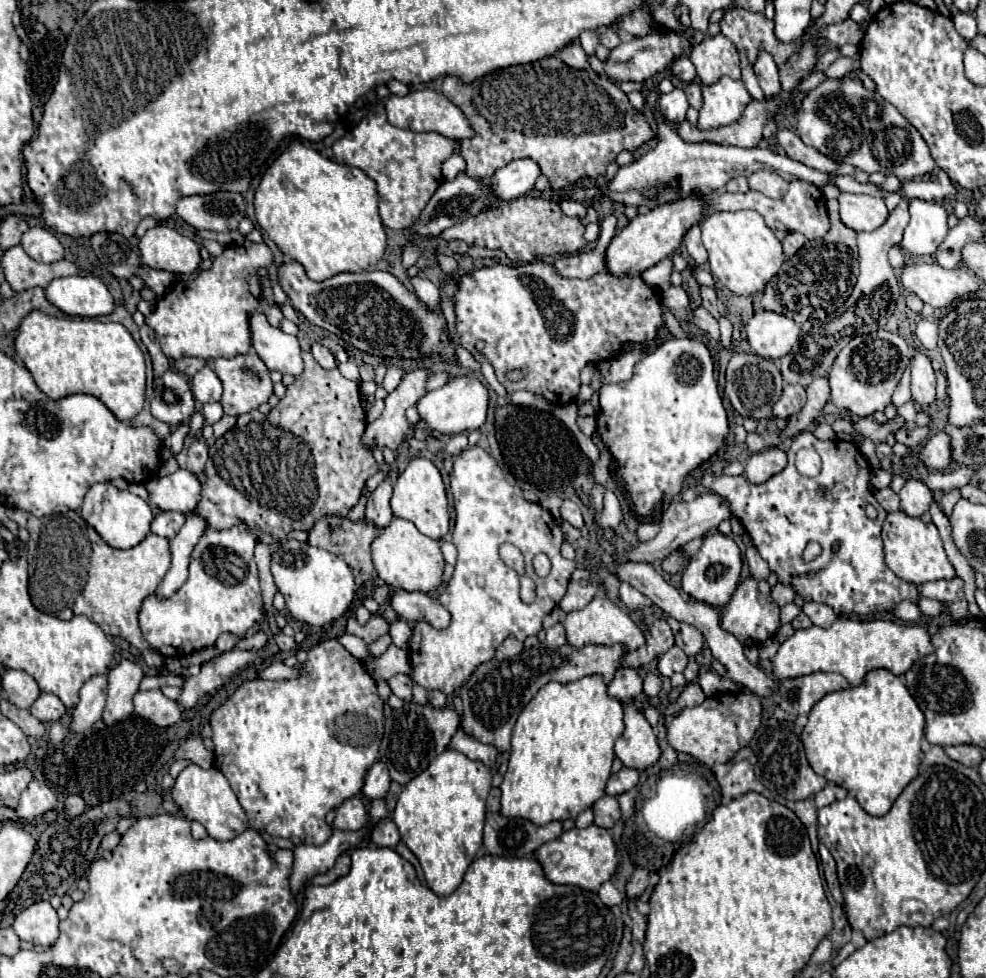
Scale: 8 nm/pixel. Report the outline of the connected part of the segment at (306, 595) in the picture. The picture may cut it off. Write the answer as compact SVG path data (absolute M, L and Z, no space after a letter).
M286 540L272 546L270 570L278 592L286 598L290 614L304 624L326 626L340 618L354 600L354 576L350 566L322 548L298 540Z

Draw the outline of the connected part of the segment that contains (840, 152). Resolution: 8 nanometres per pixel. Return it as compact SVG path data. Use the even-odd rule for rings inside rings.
M852 74L818 84L806 94L796 116L796 132L804 144L814 146L836 162L852 164L868 174L884 172L886 176L894 174L900 180L912 180L916 176L930 174L936 166L920 132L906 118L900 118L900 112L890 102L880 98L878 92L866 90ZM868 100L878 104L874 116L866 114Z

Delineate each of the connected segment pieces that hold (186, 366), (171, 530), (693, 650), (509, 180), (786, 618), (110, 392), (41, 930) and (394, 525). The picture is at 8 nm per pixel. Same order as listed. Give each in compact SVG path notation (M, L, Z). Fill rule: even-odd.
M180 358L180 360L174 362L176 370L186 374L188 378L192 378L204 364L206 364L206 360L200 360L200 358Z
M164 512L164 514L154 518L154 522L152 522L152 534L164 536L164 538L172 540L178 534L178 530L182 528L184 520L186 518L184 518L182 512Z
M666 618L672 632L674 632L674 638L676 638L676 646L680 646L688 656L696 656L702 646L704 646L704 636L698 628L690 626L690 624L684 624L684 622L676 622L674 618Z
M528 158L512 160L508 166L502 166L500 170L494 172L488 178L486 186L500 200L516 200L534 188L538 176L540 176L540 168L536 162Z
M790 602L790 604L782 606L782 610L780 610L780 620L782 620L782 624L792 622L800 612L802 612L802 608L800 608L798 604L794 604L794 602Z
M40 310L30 312L16 336L16 354L30 370L38 388L52 400L60 400L72 394L96 396L118 420L132 420L144 406L144 354L130 336L130 332L118 322L100 322L94 318L52 318Z
M42 900L22 910L12 928L22 940L34 942L36 946L52 946L58 940L58 922L56 910L50 902Z
M394 518L386 528L380 530L376 540L372 542L372 562L376 566L378 576L392 588L430 592L440 586L444 556L440 552L440 544L434 538L424 536L410 520Z

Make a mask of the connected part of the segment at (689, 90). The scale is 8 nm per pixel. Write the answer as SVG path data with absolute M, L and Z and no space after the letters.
M692 82L692 84L688 84L688 86L684 88L684 92L686 92L686 96L688 96L690 106L696 108L696 110L700 110L700 108L702 108L702 86L696 84L696 82Z

